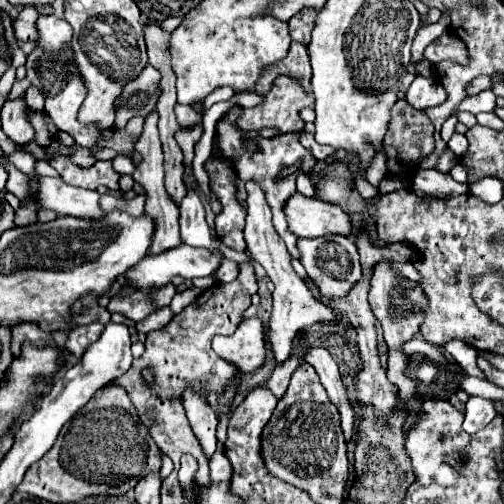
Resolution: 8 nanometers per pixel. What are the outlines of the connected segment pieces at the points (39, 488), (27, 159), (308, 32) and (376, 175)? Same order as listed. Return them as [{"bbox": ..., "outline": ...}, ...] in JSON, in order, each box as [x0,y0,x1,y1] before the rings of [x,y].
[{"bbox":[18,385,158,503],"outline":[[[110,385],[96,391],[88,405],[64,425],[54,447],[28,467],[18,491],[52,503],[72,503],[86,495],[122,495],[140,477],[158,469],[158,445],[140,423],[126,391]]]},{"bbox":[8,153,36,193],"outline":[[[14,153],[14,155],[8,155],[8,159],[10,159],[22,173],[26,173],[26,175],[32,177],[32,193],[34,193],[34,191],[36,191],[36,173],[34,173],[34,163],[36,163],[36,159],[34,159],[32,155],[28,155],[28,153]]]},{"bbox":[288,9,316,45],"outline":[[[302,9],[298,11],[290,21],[288,21],[288,27],[290,27],[290,37],[292,41],[298,41],[302,45],[308,45],[310,37],[312,37],[312,29],[316,25],[316,9]]]},{"bbox":[366,151,386,187],"outline":[[[382,151],[382,153],[380,153],[378,157],[374,157],[374,161],[370,163],[370,169],[366,171],[366,179],[368,179],[368,183],[372,183],[374,187],[378,187],[384,175],[386,175],[386,155],[384,155],[384,151]]]}]

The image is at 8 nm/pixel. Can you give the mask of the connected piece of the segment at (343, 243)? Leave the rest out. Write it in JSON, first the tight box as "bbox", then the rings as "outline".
{"bbox":[298,233,362,297],"outline":[[[332,233],[328,237],[298,239],[298,251],[300,251],[300,263],[304,265],[308,277],[316,281],[316,285],[322,289],[322,293],[326,293],[326,297],[346,295],[362,277],[356,243],[350,237],[340,237]]]}

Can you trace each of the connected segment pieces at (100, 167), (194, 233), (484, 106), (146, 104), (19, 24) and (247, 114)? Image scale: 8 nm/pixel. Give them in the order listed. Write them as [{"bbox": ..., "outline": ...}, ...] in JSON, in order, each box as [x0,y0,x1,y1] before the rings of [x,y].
[{"bbox":[50,155,120,191],"outline":[[[60,155],[54,157],[50,163],[68,185],[82,187],[82,189],[98,189],[100,185],[108,185],[112,191],[120,189],[118,187],[120,173],[114,171],[112,161],[96,161],[90,167],[80,167],[70,157]]]},{"bbox":[180,187,251,264],"outline":[[[188,187],[188,195],[180,203],[180,235],[182,243],[192,245],[192,247],[206,247],[206,249],[220,249],[227,259],[238,264],[250,261],[251,256],[248,252],[238,252],[223,243],[216,243],[210,237],[208,223],[206,223],[206,213],[204,213],[204,203],[198,195],[196,189]]]},{"bbox":[458,91,496,113],"outline":[[[482,91],[474,97],[464,99],[458,105],[458,111],[470,111],[470,113],[480,113],[480,111],[494,111],[496,109],[496,95],[492,91]]]},{"bbox":[114,65,160,129],"outline":[[[146,65],[144,71],[134,81],[124,85],[120,97],[114,103],[116,105],[114,129],[124,129],[132,117],[136,115],[144,117],[154,109],[160,93],[158,81],[160,81],[160,73],[152,65]]]},{"bbox":[12,7,40,43],"outline":[[[24,7],[18,13],[16,21],[12,23],[14,35],[16,35],[18,41],[22,41],[22,43],[34,43],[38,39],[38,31],[36,31],[36,19],[38,19],[38,15],[40,13],[34,7]]]},{"bbox":[240,75,314,133],"outline":[[[286,75],[276,77],[272,91],[264,97],[264,103],[254,109],[244,109],[240,115],[240,127],[262,131],[262,129],[278,129],[280,133],[302,131],[304,123],[298,117],[302,107],[310,107],[314,97],[304,93],[302,85]]]}]

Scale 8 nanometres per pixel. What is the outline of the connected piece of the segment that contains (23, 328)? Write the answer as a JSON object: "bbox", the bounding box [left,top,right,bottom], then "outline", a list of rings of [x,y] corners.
{"bbox":[12,323,50,355],"outline":[[[20,323],[20,325],[12,327],[12,353],[18,355],[24,341],[44,343],[44,341],[48,341],[48,337],[50,337],[50,333],[42,331],[38,325],[34,325],[34,323]]]}

